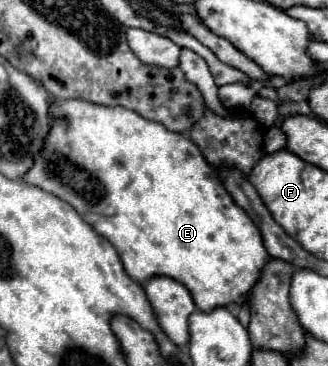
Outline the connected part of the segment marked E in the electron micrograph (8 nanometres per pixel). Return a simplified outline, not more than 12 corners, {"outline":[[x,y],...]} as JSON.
{"outline":[[55,99],[25,181],[133,281],[241,305],[269,261],[197,145]]}

